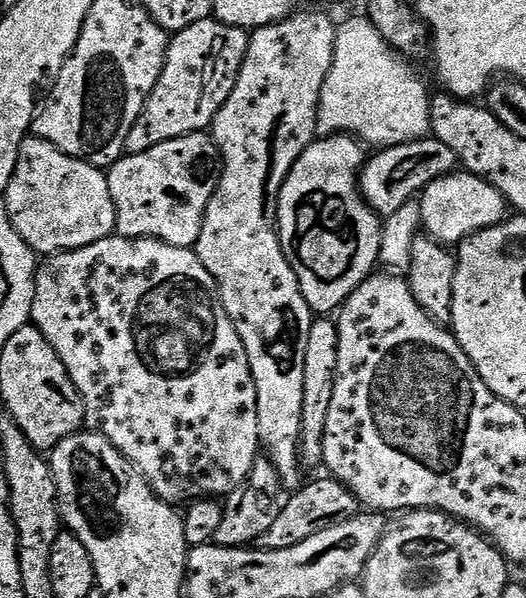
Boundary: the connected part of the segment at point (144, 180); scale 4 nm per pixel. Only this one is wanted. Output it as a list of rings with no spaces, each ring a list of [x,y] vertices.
[[[205,131],[193,132],[191,136],[181,136],[160,146],[152,146],[152,150],[144,150],[140,154],[123,155],[106,172],[108,190],[116,206],[117,235],[132,238],[146,236],[150,240],[163,240],[172,246],[194,248],[204,226],[208,202],[212,202],[212,194],[216,194],[221,177],[222,153]]]

